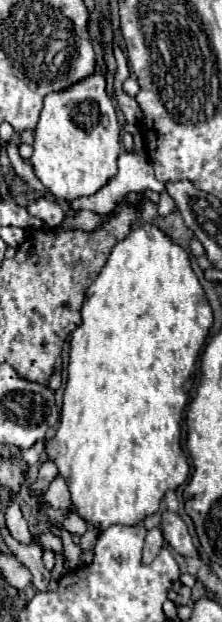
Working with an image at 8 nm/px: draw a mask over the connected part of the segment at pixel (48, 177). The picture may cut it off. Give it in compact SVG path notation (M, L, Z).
M94 72L86 82L78 82L70 90L62 94L48 94L44 100L44 108L40 112L40 120L34 132L34 154L30 158L36 176L48 188L48 192L56 198L58 204L70 204L76 198L92 196L102 190L110 178L116 176L116 160L120 154L120 124L116 120L116 108L112 98L106 92L106 78Z

